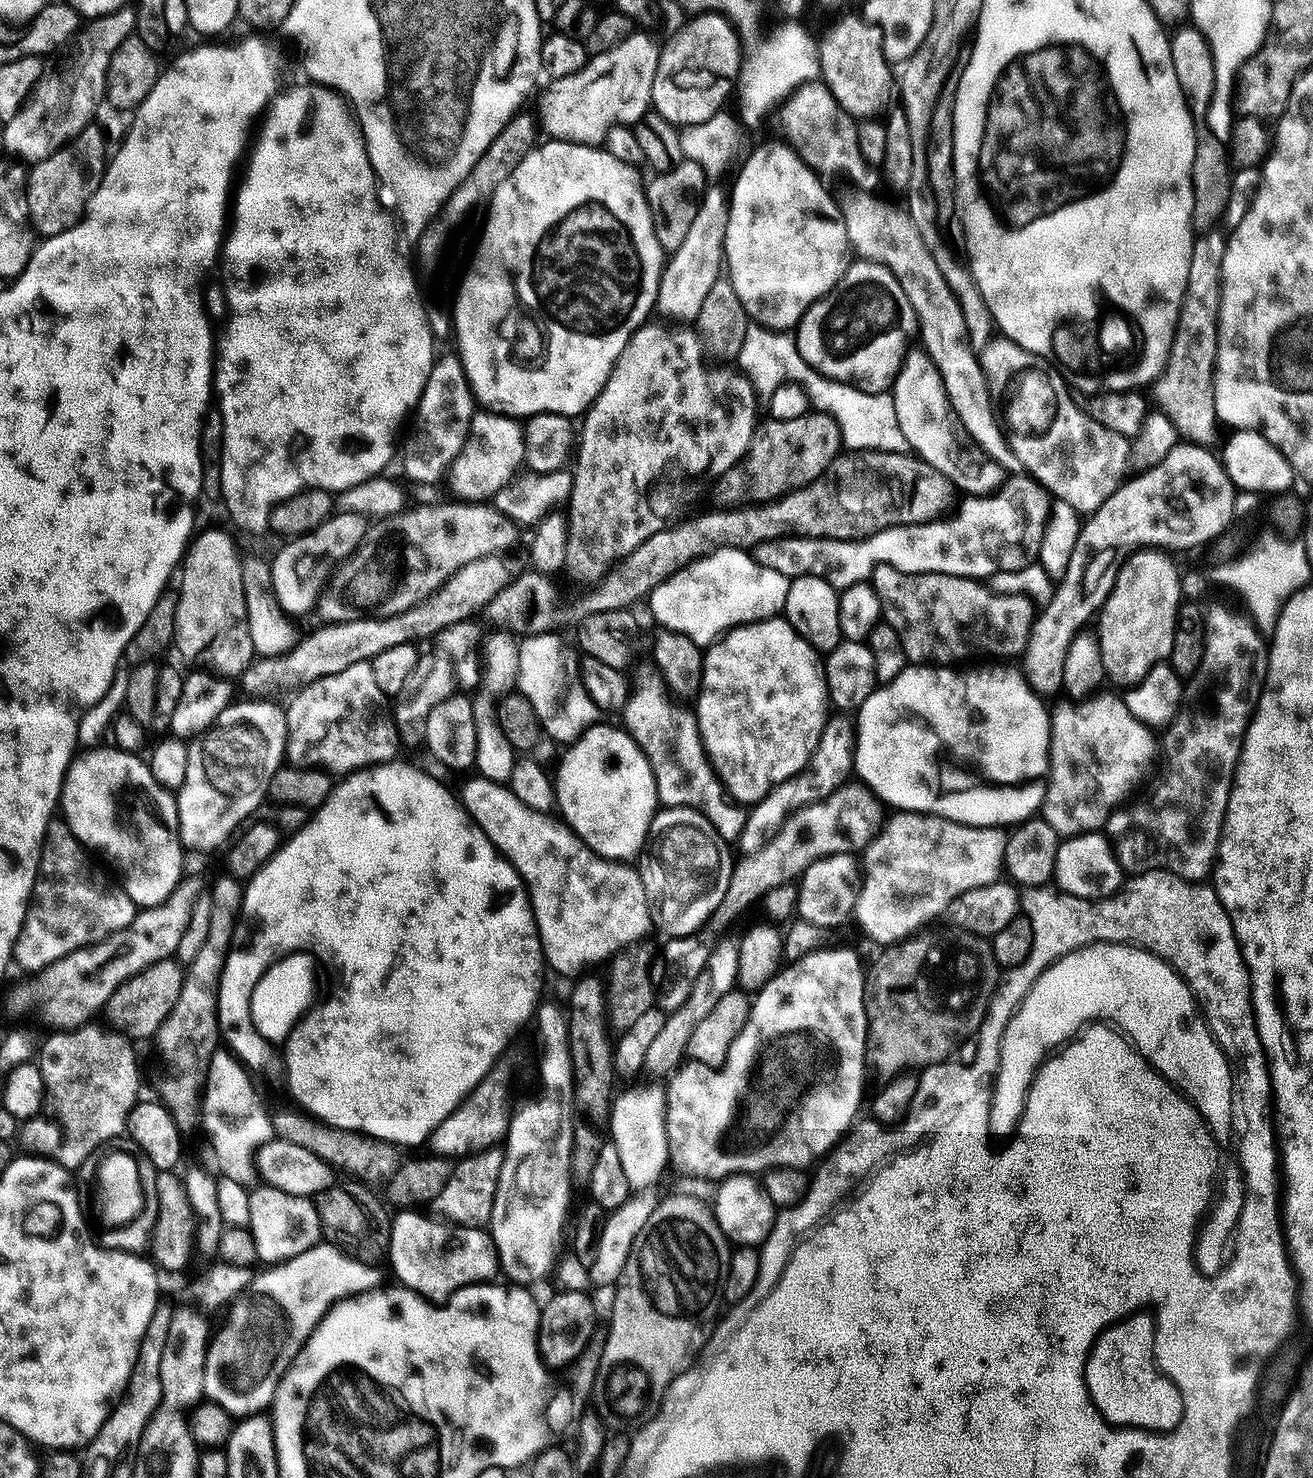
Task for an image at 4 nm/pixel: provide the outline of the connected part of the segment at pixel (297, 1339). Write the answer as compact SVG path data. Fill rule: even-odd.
M321 1242L294 1258L263 1269L249 1284L237 1292L235 1300L227 1305L220 1329L211 1333L204 1362L204 1396L213 1404L226 1410L233 1418L255 1416L271 1405L278 1390L278 1382L286 1374L302 1346L321 1318L332 1305L348 1296L357 1296L371 1288L381 1287L380 1268L349 1256L335 1244Z

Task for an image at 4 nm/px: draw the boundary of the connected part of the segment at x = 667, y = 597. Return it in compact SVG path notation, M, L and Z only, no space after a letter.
M719 548L665 578L647 596L646 605L652 611L653 618L661 624L661 629L678 632L696 644L707 646L740 624L753 624L756 620L766 620L783 613L789 583L789 577L778 574L778 570L770 570L770 566L759 564L751 551L743 548Z

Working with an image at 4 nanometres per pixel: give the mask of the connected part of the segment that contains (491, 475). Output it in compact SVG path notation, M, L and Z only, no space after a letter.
M480 410L473 416L466 442L446 473L446 485L457 501L486 502L500 494L495 492L505 487L504 492L513 483L512 475L523 464L524 429L521 421L499 412Z

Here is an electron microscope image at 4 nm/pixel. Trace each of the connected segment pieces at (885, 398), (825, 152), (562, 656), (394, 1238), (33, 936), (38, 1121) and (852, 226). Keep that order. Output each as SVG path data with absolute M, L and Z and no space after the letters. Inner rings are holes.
M755 322L749 323L748 329L746 330L746 342L742 342L742 350L738 357L739 367L743 370L744 374L752 382L752 389L756 391L757 397L767 398L774 394L774 390L778 390L778 386L783 384L797 384L802 386L806 390L806 394L809 396L810 404L813 409L817 412L827 412L836 419L836 425L840 427L840 437L842 444L845 449L854 452L908 452L909 447L906 442L906 434L902 434L902 426L898 426L898 414L894 414L894 402L892 401L891 395L888 392L864 392L860 388L857 388L855 384L847 383L843 380L832 380L829 376L824 376L820 372L815 372L806 361L802 358L802 354L798 354L798 346L796 345L795 335L789 334L784 330L773 330L771 328L765 328L763 324L757 324Z
M809 82L800 85L791 96L779 105L779 111L781 130L788 135L785 136L787 141L808 163L809 168L820 174L825 174L824 172L845 172L860 188L876 188L882 184L881 173L877 169L876 172L872 169L875 167L864 157L858 146L857 121L849 112L842 110L838 98L834 98L834 94L830 94L830 90L824 83Z
M555 631L543 632L537 636L524 636L519 641L516 684L519 695L530 702L547 739L549 736L552 740L575 742L585 730L601 719L602 713L594 698L586 694L586 686L580 677L577 649L556 635Z
M400 1210L390 1220L386 1260L392 1263L392 1272L403 1287L429 1302L444 1302L460 1288L497 1279L500 1259L491 1235L483 1227L453 1226L422 1213Z
M53 818L48 823L40 847L40 874L32 888L32 899L28 902L22 930L18 934L16 945L12 948L15 967L25 968L26 971L32 972L31 974L39 973L54 961L69 956L74 950L105 940L107 936L113 936L118 930L134 922L138 911L137 904L128 897L123 886L116 885L115 888L114 885L108 884L107 878L92 865L91 858L93 859L80 840L74 838L70 826L65 824L63 819Z
M87 1022L78 1028L56 1030L38 1048L46 1114L23 1121L22 1141L29 1153L51 1158L69 1170L95 1157L96 1148L103 1149L107 1140L125 1135L128 1115L141 1095L133 1041L111 1026L103 1027Z
M900 210L900 212L854 212L849 217L846 216L843 221L844 229L848 231L848 238L855 255L866 260L873 260L875 264L884 264L887 268L891 268L892 273L903 282L903 286L911 296L913 304L918 306L916 323L919 337L924 338L924 342L922 342L923 349L927 352L928 357L936 363L938 374L946 386L948 400L952 403L956 417L960 420L965 432L997 464L1011 465L1014 460L1012 448L1008 444L1005 429L998 419L998 412L994 407L988 383L984 377L984 372L980 368L979 355L968 342L966 322L962 318L962 306L958 306L958 298L954 298L950 286L946 286L946 278L942 278L937 264L934 263L934 258L930 258L930 250L926 250L926 246L918 234L911 216L904 210Z

